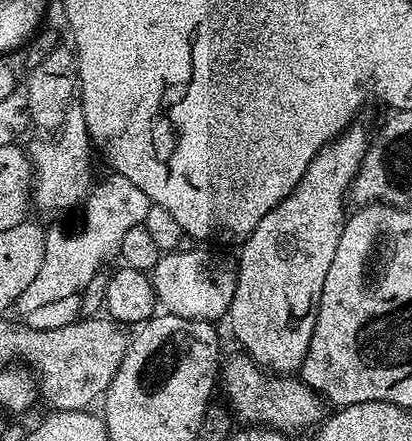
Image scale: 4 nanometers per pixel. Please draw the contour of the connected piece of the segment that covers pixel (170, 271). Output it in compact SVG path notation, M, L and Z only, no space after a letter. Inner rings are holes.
M179 249L165 252L153 262L150 276L159 306L167 314L188 317L189 320L217 322L229 312L232 297L238 288L238 270L235 260L220 253L202 249Z

